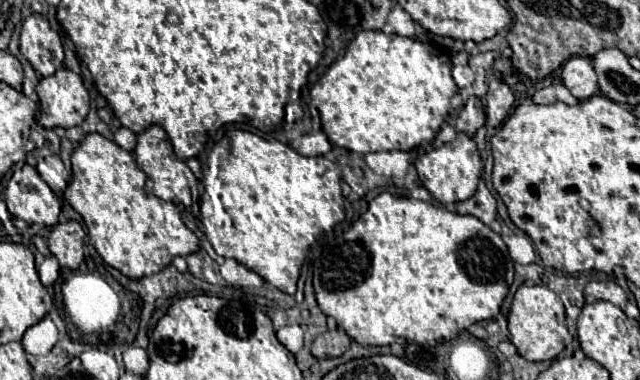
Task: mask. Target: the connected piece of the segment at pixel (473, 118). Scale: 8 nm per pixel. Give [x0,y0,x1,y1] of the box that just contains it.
[455,95,485,135]

